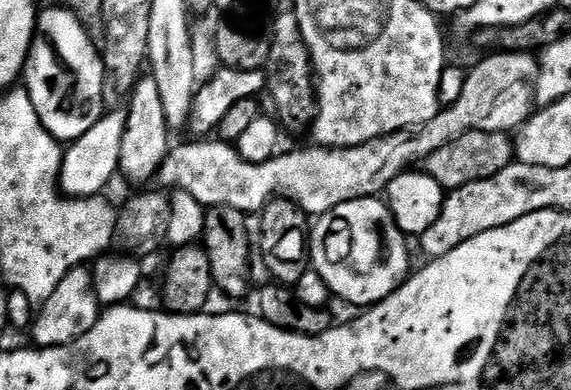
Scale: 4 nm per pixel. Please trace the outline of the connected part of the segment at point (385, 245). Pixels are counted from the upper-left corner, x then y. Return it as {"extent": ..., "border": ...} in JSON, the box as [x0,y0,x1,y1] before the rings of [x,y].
{"extent":[310,197,409,307],"border":[[[380,197],[354,199],[315,218],[310,229],[310,265],[322,275],[322,279],[326,279],[333,298],[341,297],[352,305],[371,307],[385,301],[409,276],[408,245],[404,241],[407,241],[405,233],[396,225],[392,212]]]}

